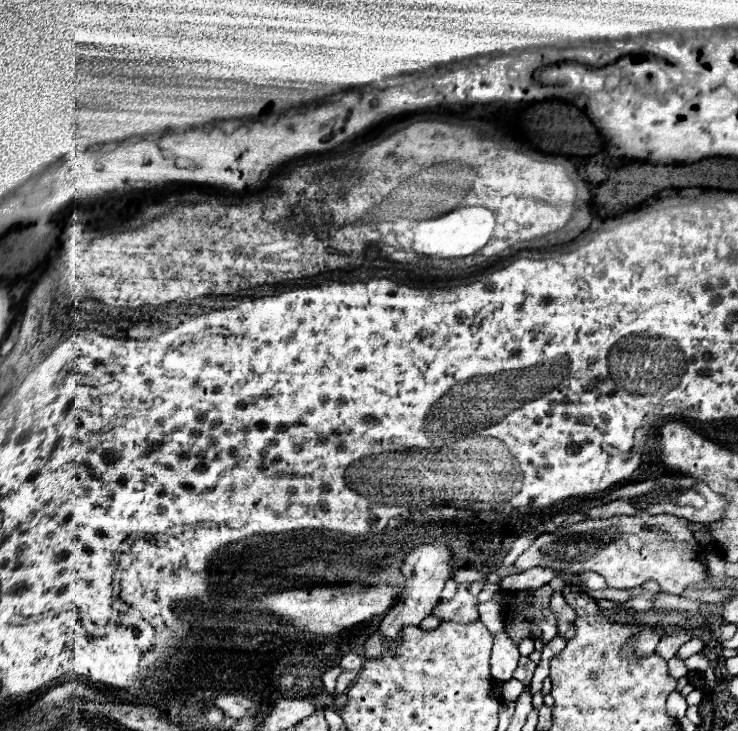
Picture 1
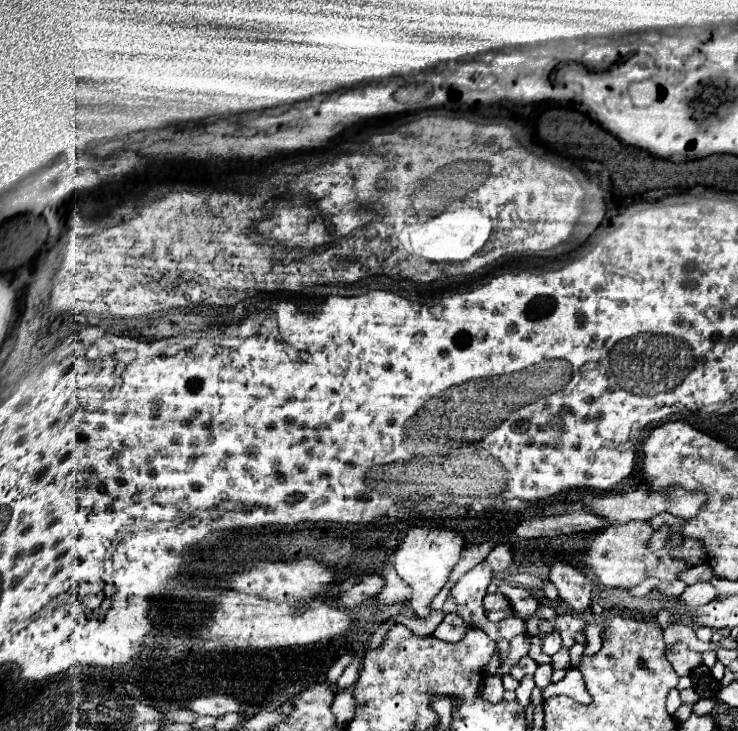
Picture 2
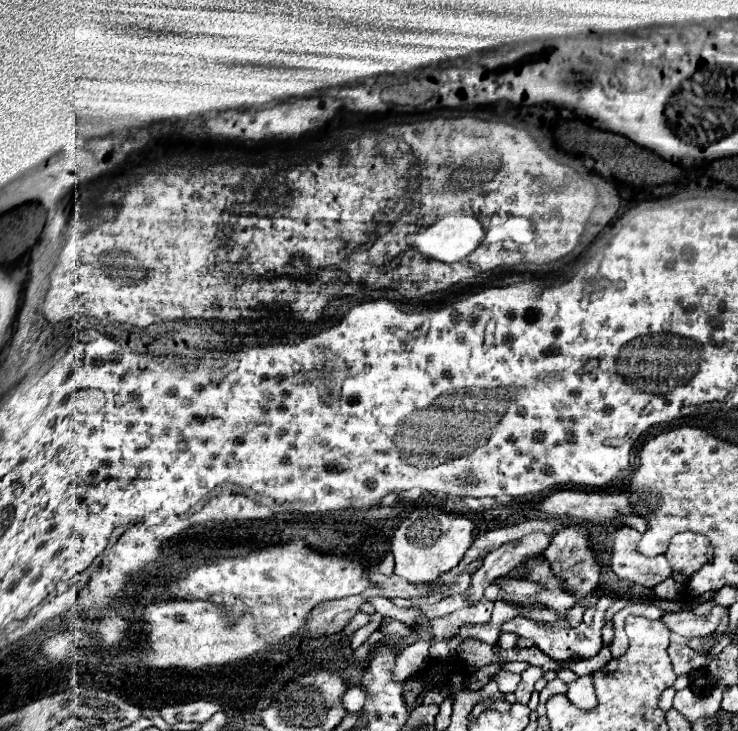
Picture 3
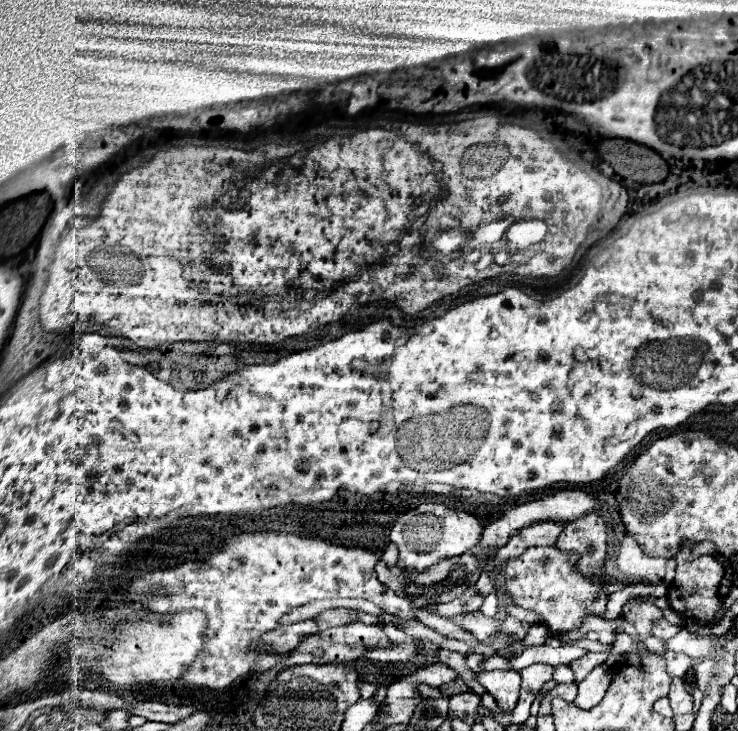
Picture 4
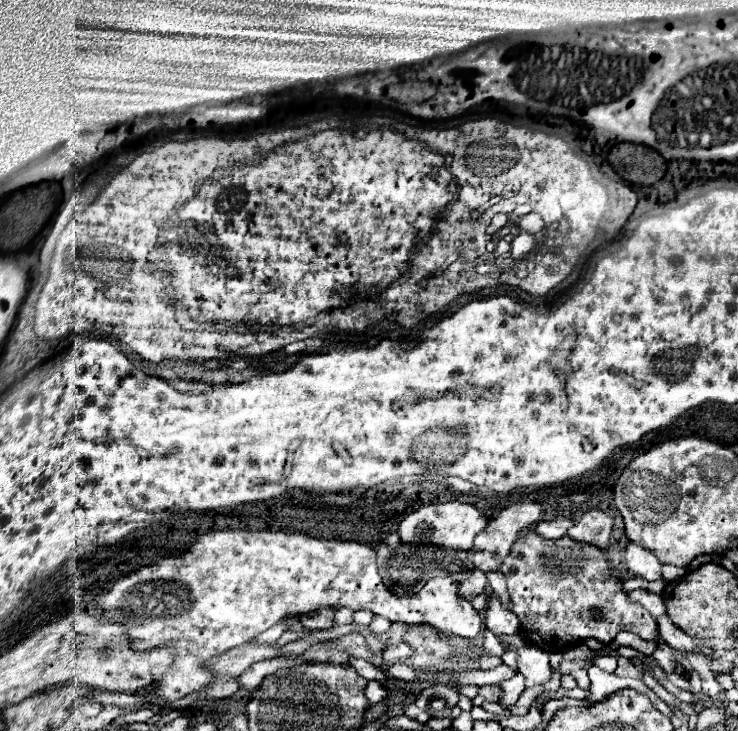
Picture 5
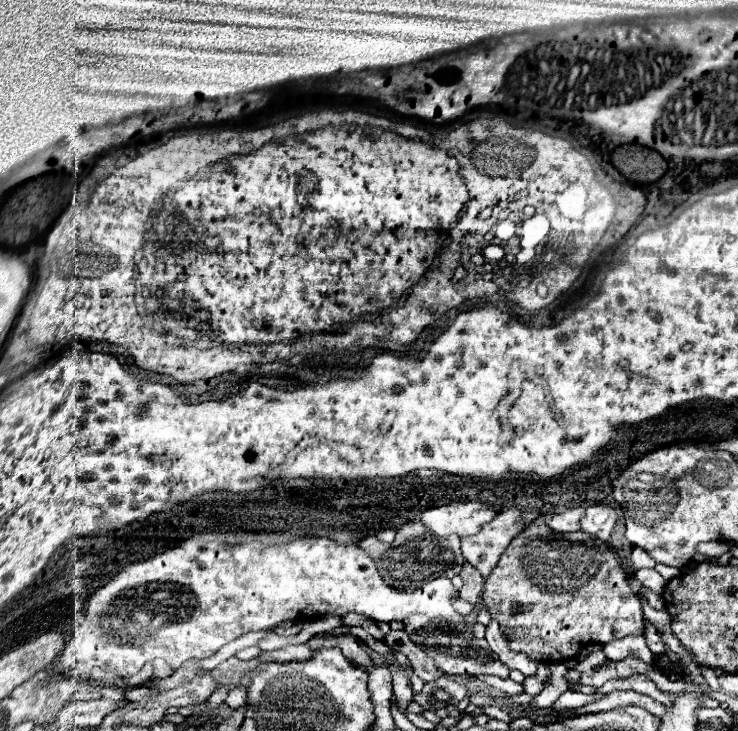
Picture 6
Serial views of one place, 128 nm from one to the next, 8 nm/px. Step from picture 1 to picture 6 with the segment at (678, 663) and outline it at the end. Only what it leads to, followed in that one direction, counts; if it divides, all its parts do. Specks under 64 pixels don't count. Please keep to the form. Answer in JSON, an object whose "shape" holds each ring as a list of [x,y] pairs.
{"shape":[[[646,624],[646,632],[644,632],[646,644],[654,654],[662,654],[666,650],[666,644],[662,642],[662,636],[658,634],[658,630],[652,624]]]}

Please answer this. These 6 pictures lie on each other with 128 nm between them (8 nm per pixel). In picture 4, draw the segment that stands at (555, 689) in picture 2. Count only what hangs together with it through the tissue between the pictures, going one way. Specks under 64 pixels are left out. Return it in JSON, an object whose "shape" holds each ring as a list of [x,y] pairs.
{"shape":[[[596,666],[580,684],[578,684],[578,696],[574,700],[574,704],[578,708],[590,710],[594,708],[606,694],[608,684],[610,684],[610,670],[608,666]]]}

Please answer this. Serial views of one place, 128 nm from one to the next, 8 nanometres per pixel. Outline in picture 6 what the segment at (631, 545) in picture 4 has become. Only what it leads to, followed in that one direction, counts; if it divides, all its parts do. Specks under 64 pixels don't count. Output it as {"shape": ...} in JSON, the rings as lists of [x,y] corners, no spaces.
{"shape":[[[634,548],[632,554],[630,554],[630,560],[632,560],[632,566],[636,570],[640,570],[640,568],[654,568],[656,566],[652,556],[648,556],[648,552],[644,552],[642,548]]]}

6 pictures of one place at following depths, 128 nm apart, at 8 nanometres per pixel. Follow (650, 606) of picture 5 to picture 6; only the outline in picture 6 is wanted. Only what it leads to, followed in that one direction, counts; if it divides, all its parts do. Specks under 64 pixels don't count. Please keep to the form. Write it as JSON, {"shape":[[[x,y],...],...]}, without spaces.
{"shape":[[[640,588],[640,596],[642,596],[652,608],[656,608],[656,610],[664,610],[664,602],[662,602],[660,596],[654,594],[652,590],[648,590],[648,588]]]}

